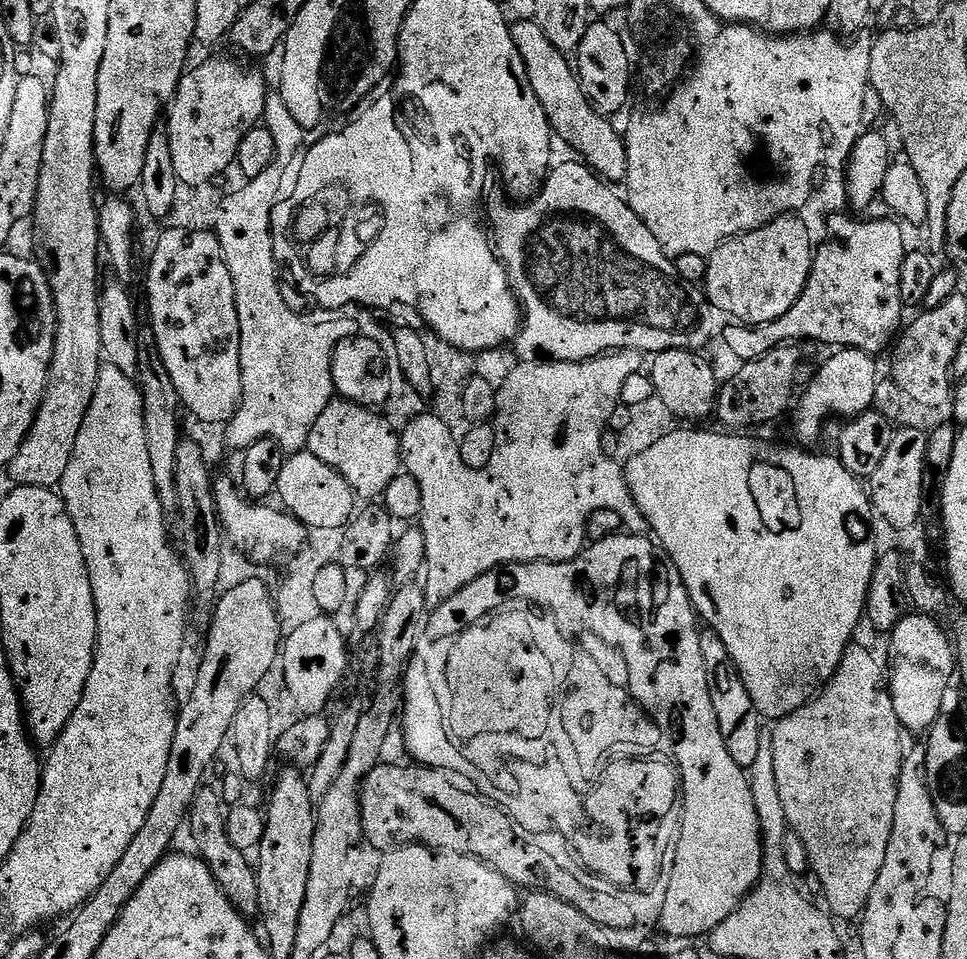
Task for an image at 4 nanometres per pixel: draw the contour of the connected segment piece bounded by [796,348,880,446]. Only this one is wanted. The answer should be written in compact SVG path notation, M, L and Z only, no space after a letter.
M849 348L835 352L838 353L823 364L796 406L796 434L799 438L797 441L806 446L812 446L821 436L824 420L832 416L855 418L869 411L877 392L880 374L876 368L877 359L871 353Z

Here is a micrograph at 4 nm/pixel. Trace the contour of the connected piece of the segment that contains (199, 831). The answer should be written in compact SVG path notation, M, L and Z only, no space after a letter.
M201 789L196 795L196 801L189 812L188 831L196 846L195 851L204 864L207 865L220 888L231 900L231 904L239 910L240 915L247 920L255 919L260 913L258 906L258 884L255 869L249 866L243 851L240 851L227 835L226 814L221 804L206 789Z

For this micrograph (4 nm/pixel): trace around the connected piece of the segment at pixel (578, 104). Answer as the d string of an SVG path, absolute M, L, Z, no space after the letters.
M533 19L522 20L510 26L511 37L522 55L527 77L542 102L542 110L552 124L552 131L577 152L579 159L587 164L605 182L624 182L627 178L626 146L623 135L612 125L609 117L597 112L580 84L579 75L565 53L558 50L545 31Z

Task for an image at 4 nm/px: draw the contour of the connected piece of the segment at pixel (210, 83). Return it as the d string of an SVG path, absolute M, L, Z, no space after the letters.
M208 60L196 73L189 75L187 79L181 83L179 90L176 92L176 99L172 101L170 105L170 113L167 115L166 124L168 120L168 125L166 125L166 131L169 138L170 152L173 154L174 160L174 170L177 171L177 178L180 180L181 185L187 186L189 184L192 188L200 188L203 184L208 184L211 182L215 176L220 176L228 167L235 165L237 163L236 155L240 149L241 142L246 138L246 134L251 130L251 128L257 127L263 121L264 118L264 107L268 102L268 93L270 91L269 85L264 85L264 80L255 72L252 68L247 68L244 64L239 64L236 60Z

